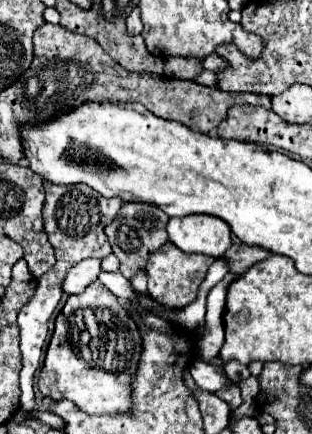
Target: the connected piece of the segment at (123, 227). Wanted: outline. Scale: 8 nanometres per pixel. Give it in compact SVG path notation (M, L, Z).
M123 203L121 211L113 219L113 223L109 223L109 227L105 227L113 253L121 261L119 273L123 277L133 279L139 271L145 271L149 255L159 251L169 241L167 231L165 231L167 223L169 223L169 217L159 207L153 207L149 203Z

